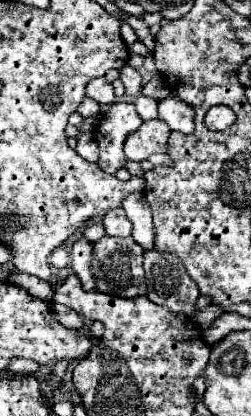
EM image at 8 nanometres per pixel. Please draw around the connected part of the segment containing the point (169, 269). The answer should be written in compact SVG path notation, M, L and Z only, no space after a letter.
M144 251L144 271L146 297L150 301L156 305L166 305L174 313L184 313L190 317L194 315L200 291L178 255Z

